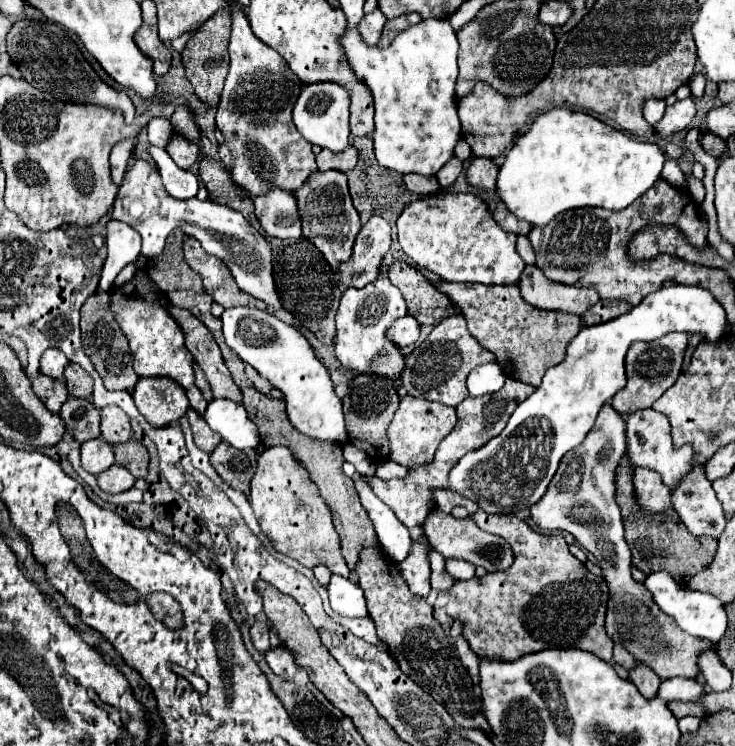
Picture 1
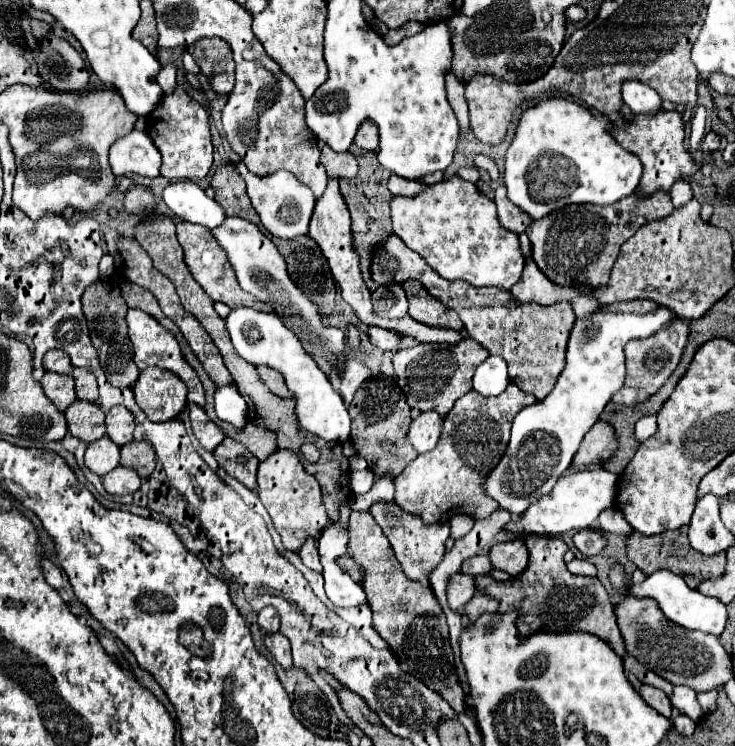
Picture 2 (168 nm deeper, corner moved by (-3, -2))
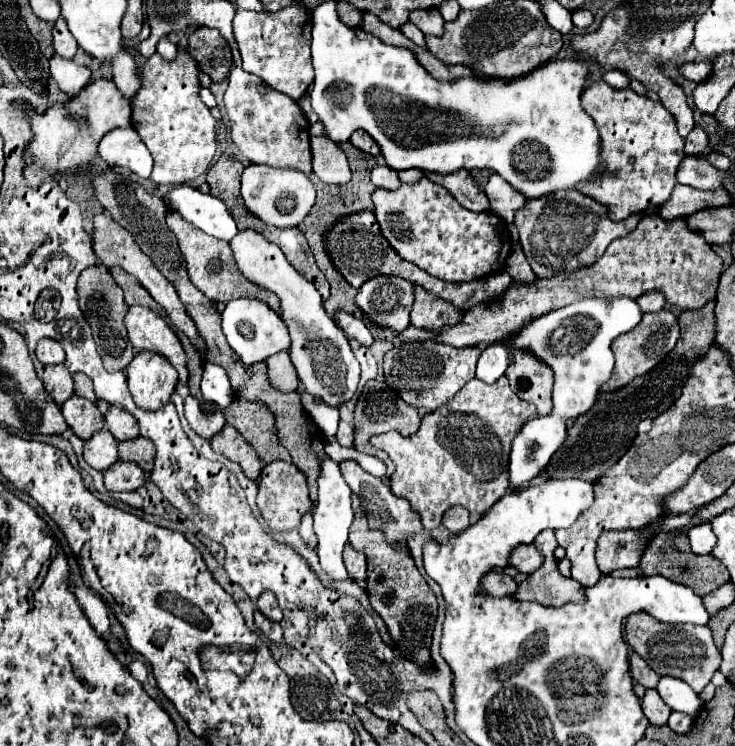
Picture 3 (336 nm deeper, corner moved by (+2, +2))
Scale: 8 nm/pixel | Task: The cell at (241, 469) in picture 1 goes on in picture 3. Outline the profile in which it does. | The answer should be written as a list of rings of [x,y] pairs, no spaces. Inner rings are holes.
[[[226,425],[218,435],[212,437],[212,449],[236,461],[248,479],[256,479],[264,467],[258,453],[244,441],[244,437],[232,425]]]

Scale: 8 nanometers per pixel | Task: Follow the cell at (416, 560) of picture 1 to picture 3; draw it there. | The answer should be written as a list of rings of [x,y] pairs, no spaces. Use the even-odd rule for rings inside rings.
[[[354,459],[350,461],[342,461],[340,463],[340,469],[342,469],[342,475],[346,479],[346,483],[350,485],[352,493],[358,495],[360,503],[362,503],[362,509],[366,511],[366,517],[368,517],[368,525],[372,529],[380,529],[386,533],[386,537],[394,543],[394,541],[400,541],[400,539],[406,539],[408,535],[412,533],[418,533],[422,531],[422,523],[420,523],[420,517],[416,511],[412,511],[410,503],[402,497],[396,497],[392,491],[390,491],[390,485],[388,481],[380,479],[380,477],[374,477],[370,473],[366,473]]]

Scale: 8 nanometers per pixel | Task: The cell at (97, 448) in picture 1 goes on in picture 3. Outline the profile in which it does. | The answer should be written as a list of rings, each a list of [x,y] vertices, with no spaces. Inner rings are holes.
[[[108,429],[94,433],[84,443],[84,461],[96,471],[106,471],[112,463],[118,461],[118,441],[114,435],[110,435]]]

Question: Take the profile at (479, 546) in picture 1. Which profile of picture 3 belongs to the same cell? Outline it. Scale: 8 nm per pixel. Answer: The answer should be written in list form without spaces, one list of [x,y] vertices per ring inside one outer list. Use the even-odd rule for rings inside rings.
[[[520,545],[512,551],[510,565],[520,573],[534,573],[538,567],[542,567],[542,553],[536,551],[534,545]]]

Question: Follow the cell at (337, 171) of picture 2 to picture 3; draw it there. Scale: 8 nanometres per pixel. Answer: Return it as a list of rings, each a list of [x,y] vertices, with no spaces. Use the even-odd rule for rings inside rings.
[[[312,135],[310,149],[312,149],[312,171],[320,181],[334,185],[342,185],[350,181],[352,171],[348,167],[348,159],[340,149],[340,145],[336,145],[326,135],[322,137]]]

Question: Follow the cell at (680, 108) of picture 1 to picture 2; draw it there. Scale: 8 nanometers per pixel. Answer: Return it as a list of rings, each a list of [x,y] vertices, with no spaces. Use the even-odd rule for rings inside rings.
[[[625,105],[621,109],[623,115],[627,115],[627,121],[631,127],[613,127],[613,137],[631,153],[635,153],[643,161],[643,177],[639,191],[643,193],[653,193],[655,189],[665,189],[677,181],[677,179],[687,179],[697,171],[697,165],[693,163],[687,147],[685,147],[685,123],[683,115],[679,111],[661,111],[653,117],[649,115],[633,115]]]

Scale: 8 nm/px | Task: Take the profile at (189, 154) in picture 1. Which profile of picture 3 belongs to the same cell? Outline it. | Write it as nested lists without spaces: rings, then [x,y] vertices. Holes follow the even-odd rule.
[[[178,49],[176,59],[166,61],[154,53],[140,67],[140,89],[134,95],[132,127],[150,149],[154,169],[150,179],[158,185],[182,185],[186,179],[196,179],[206,173],[216,153],[218,121],[200,101],[200,67],[188,51]]]

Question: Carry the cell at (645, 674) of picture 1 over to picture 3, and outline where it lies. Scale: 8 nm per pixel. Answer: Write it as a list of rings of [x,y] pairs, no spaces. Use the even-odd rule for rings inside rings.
[[[648,689],[642,699],[642,711],[652,725],[666,725],[672,709],[660,699],[656,689]]]

